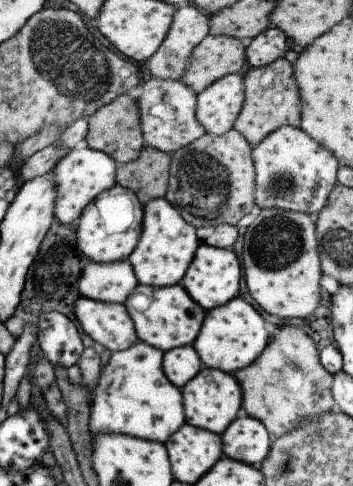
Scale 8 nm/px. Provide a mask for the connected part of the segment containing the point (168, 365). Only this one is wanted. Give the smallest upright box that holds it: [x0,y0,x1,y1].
[161,345,203,390]

